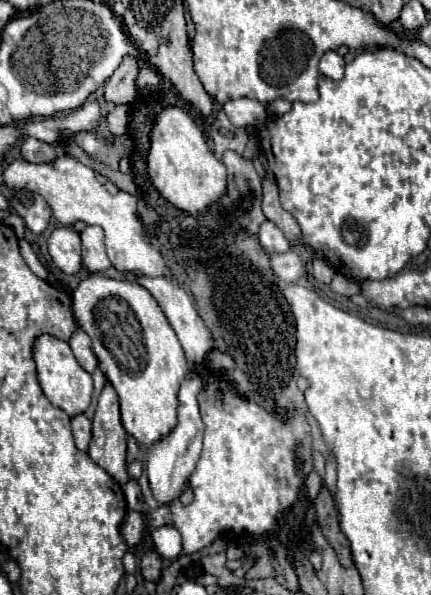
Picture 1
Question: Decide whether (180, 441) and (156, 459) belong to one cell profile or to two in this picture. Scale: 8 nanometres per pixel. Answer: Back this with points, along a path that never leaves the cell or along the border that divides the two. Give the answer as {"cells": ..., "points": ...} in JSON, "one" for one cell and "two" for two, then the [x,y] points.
{"cells":"one","points":[[167,450]]}

